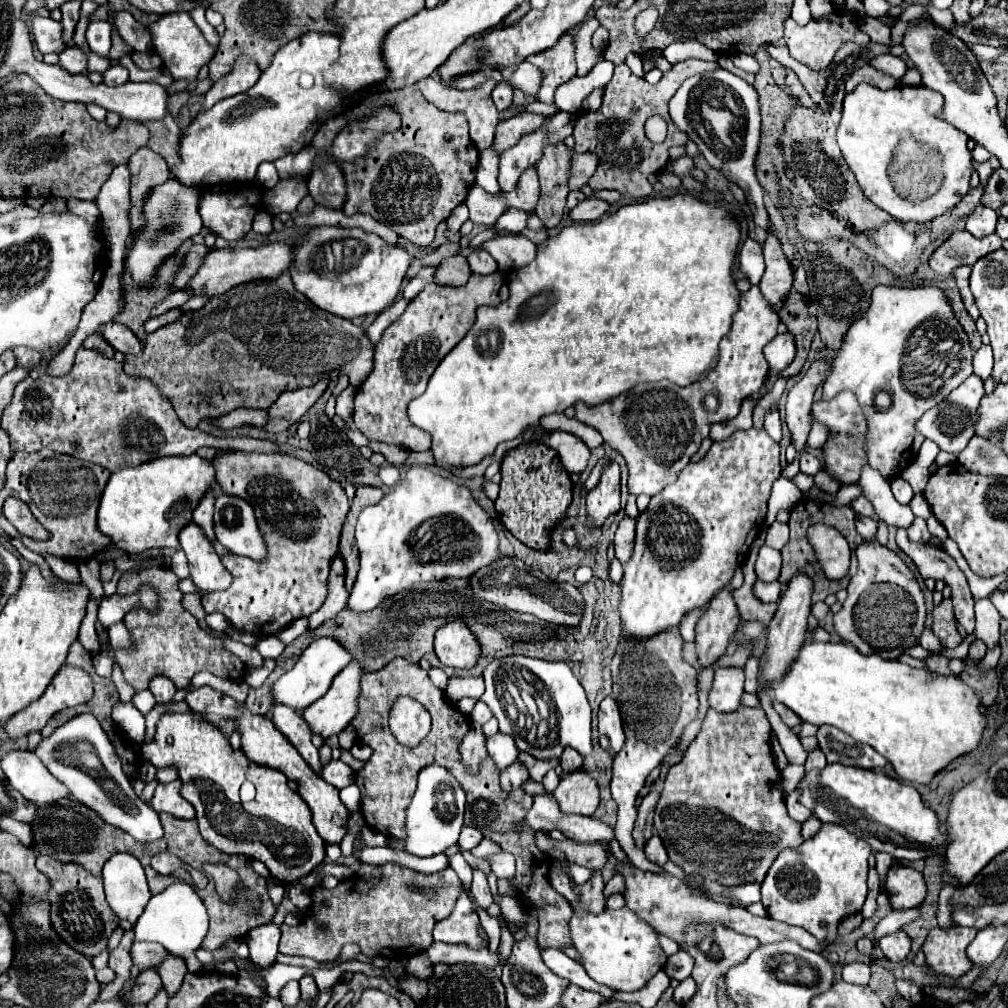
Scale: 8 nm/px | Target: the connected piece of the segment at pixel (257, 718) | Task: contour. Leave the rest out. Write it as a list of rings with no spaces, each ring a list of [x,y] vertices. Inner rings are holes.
[[[204,685],[192,693],[188,693],[186,697],[186,703],[190,705],[190,709],[194,713],[200,713],[200,715],[206,715],[206,713],[216,713],[216,715],[224,715],[224,717],[230,717],[236,725],[236,731],[240,733],[242,737],[242,751],[244,755],[254,761],[256,765],[262,765],[262,767],[270,767],[270,769],[278,769],[282,771],[288,779],[296,781],[298,783],[298,793],[300,797],[306,801],[306,805],[310,807],[312,811],[312,823],[318,831],[318,835],[328,843],[328,845],[340,845],[342,837],[346,835],[348,831],[348,817],[350,817],[350,811],[346,809],[346,805],[340,801],[338,797],[338,789],[326,781],[322,781],[308,765],[306,761],[302,761],[302,757],[296,753],[296,749],[290,745],[290,741],[286,741],[286,737],[282,737],[282,733],[278,733],[278,729],[274,727],[274,723],[264,717],[264,715],[256,715],[252,713],[246,705],[238,703],[236,699],[220,693],[220,691],[214,691],[210,685]]]

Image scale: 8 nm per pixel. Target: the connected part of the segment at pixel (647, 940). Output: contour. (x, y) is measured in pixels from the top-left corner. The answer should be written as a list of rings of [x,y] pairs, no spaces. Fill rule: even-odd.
[[[628,907],[604,909],[600,915],[578,913],[570,921],[570,933],[574,947],[582,955],[582,967],[596,981],[612,991],[638,991],[666,965],[666,953],[660,947],[658,933],[652,925],[646,925]]]

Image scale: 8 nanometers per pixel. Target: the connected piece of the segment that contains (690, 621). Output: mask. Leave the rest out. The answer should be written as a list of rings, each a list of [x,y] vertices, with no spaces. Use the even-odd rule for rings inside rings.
[[[702,607],[702,609],[694,609],[692,613],[688,613],[688,615],[682,619],[682,623],[680,623],[680,633],[682,633],[684,641],[694,641],[694,637],[696,637],[696,633],[694,633],[694,625],[696,625],[696,621],[700,619],[700,615],[704,613],[704,609],[706,609],[706,607]]]

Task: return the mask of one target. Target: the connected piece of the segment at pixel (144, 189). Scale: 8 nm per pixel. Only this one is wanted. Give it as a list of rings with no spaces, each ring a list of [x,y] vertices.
[[[148,147],[138,149],[130,161],[128,161],[128,169],[132,173],[132,185],[130,185],[130,197],[132,197],[132,211],[130,211],[130,223],[132,229],[142,225],[142,215],[140,215],[140,205],[142,205],[142,197],[146,197],[150,193],[150,187],[156,187],[164,181],[170,179],[170,171],[166,161],[152,153]]]

